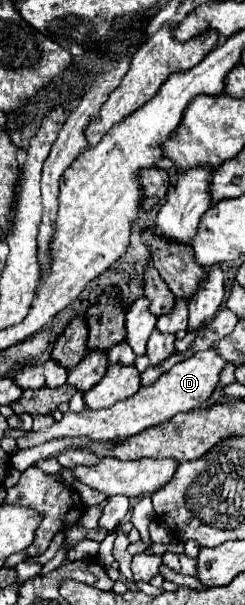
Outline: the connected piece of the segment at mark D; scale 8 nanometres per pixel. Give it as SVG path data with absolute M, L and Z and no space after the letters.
M204 350L198 352L190 358L186 358L184 362L174 364L168 372L160 374L160 378L150 384L150 386L142 386L134 396L130 396L128 400L116 402L110 408L104 410L92 410L92 408L84 408L82 412L64 412L60 422L54 422L50 428L46 430L30 430L26 436L16 440L16 450L26 450L38 444L44 444L48 440L54 438L88 438L92 442L106 442L106 440L116 440L116 438L128 438L134 436L138 432L142 432L144 428L156 426L168 418L172 418L178 412L188 412L192 408L198 408L200 404L204 404L212 392L218 386L218 374L224 368L224 360L214 352L214 350Z

